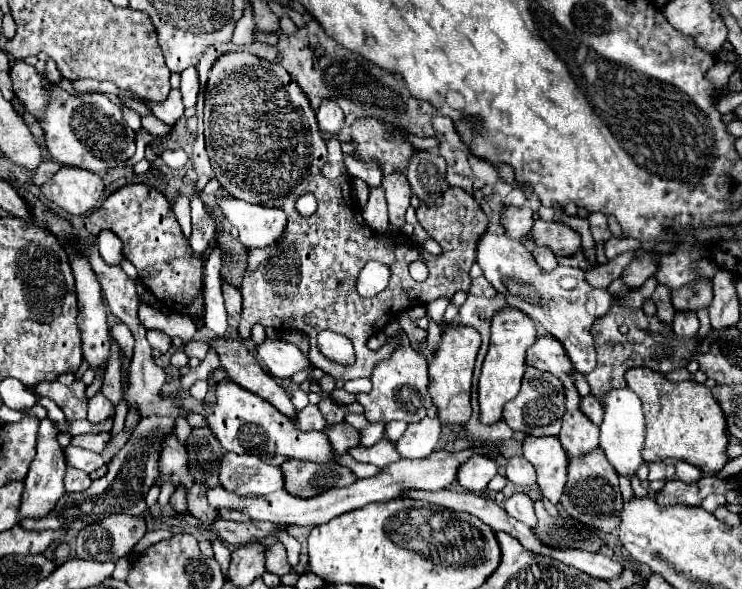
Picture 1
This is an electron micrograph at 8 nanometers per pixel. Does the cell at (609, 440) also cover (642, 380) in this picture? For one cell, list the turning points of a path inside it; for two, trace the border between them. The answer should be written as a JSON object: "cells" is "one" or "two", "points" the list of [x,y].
{"cells":"two","points":[[626,385],[639,396],[642,402],[646,422],[645,441],[642,447],[644,461]]}

